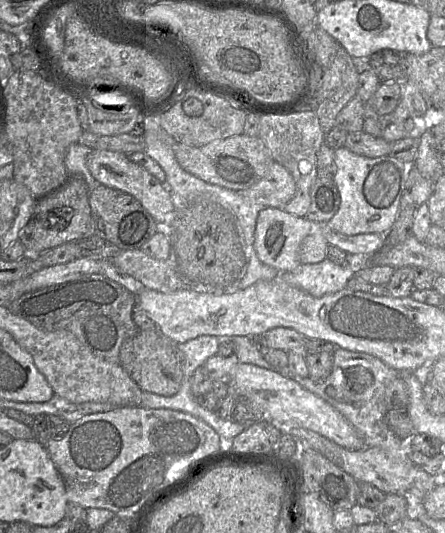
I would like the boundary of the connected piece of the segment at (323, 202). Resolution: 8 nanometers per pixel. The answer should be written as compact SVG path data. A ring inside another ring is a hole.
M318 178L310 189L310 207L305 216L309 221L326 224L340 207L340 194L333 179Z

